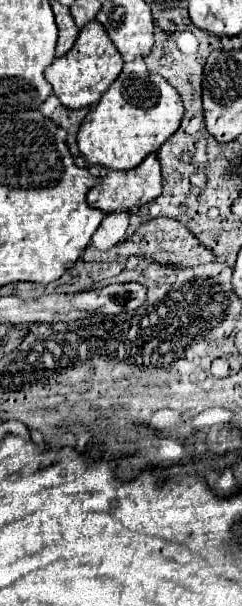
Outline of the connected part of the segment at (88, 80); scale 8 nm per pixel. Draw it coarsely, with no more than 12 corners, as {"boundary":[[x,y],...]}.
{"boundary":[[93,20],[45,78],[65,108],[87,108],[121,74]]}

